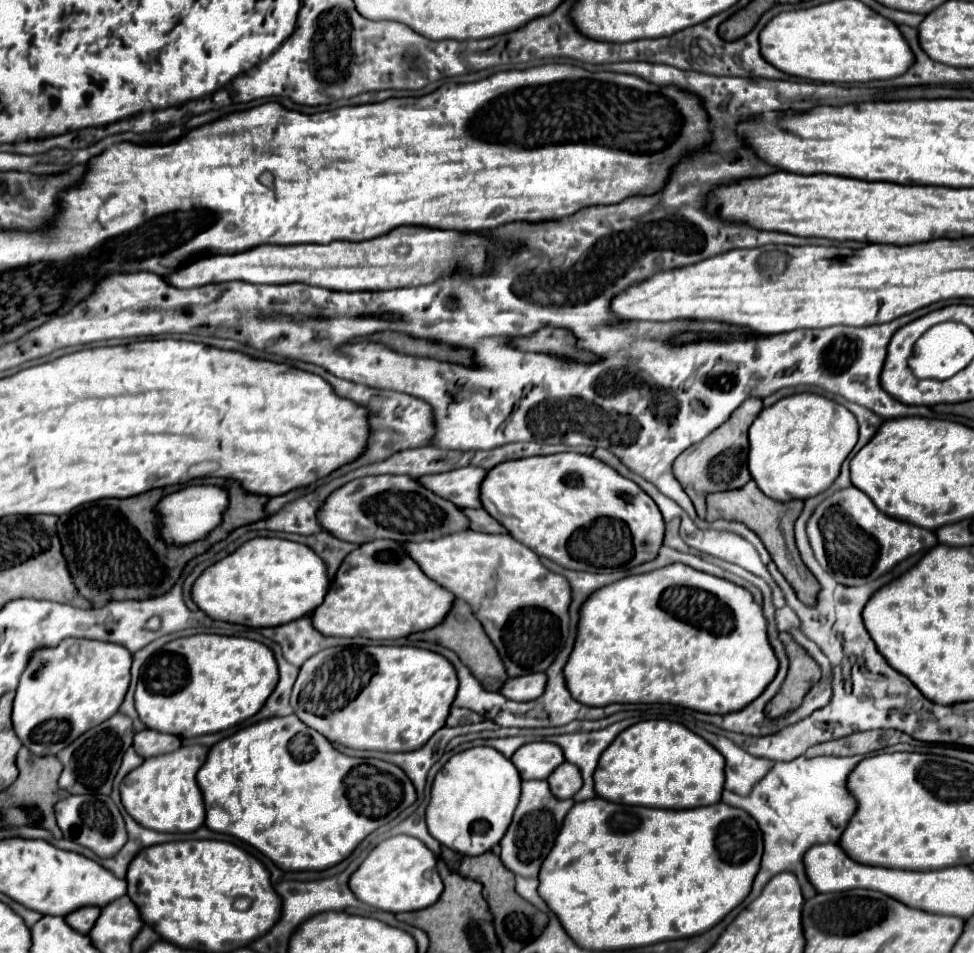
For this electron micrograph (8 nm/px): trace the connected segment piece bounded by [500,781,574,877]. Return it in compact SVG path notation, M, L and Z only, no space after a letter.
M522 781L522 795L520 803L514 811L514 819L500 841L502 863L514 873L522 877L538 877L540 865L550 853L556 835L560 833L562 821L570 807L574 805L574 799L558 799L552 795L548 781Z

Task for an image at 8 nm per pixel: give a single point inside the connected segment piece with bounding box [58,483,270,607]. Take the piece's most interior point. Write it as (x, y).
(114, 553)

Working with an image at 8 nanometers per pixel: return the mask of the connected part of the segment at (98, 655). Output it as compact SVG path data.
M64 639L56 647L36 649L14 697L12 723L22 745L34 755L56 755L80 733L110 719L128 691L130 665L132 653L118 643Z

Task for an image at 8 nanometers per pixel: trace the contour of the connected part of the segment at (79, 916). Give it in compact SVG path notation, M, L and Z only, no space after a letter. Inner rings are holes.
M84 907L84 909L76 909L74 913L66 915L66 921L72 929L76 929L78 933L88 933L92 929L92 925L96 923L96 917L100 915L100 909L96 907Z

